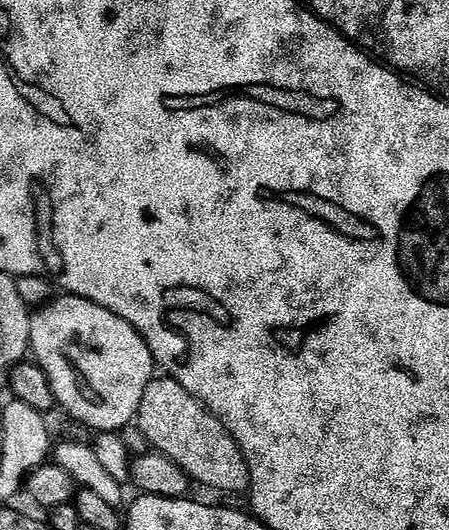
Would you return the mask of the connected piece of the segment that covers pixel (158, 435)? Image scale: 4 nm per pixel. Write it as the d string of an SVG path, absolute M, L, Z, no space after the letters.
M170 378L152 379L151 384L145 390L141 398L141 406L137 417L137 425L143 431L143 436L148 440L150 447L156 452L165 454L196 485L204 484L207 488L212 488L215 492L243 492L249 488L249 470L237 442L225 430L225 426L218 420L212 412L207 411L202 404L197 403L186 390L179 385L176 380Z

